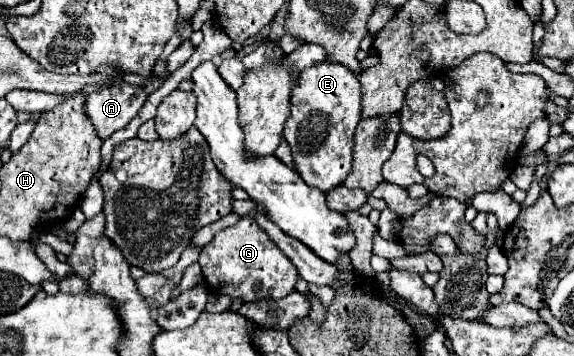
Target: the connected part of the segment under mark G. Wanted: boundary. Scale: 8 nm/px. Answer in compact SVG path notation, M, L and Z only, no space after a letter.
M242 216L234 226L218 232L210 244L206 244L198 258L202 274L212 294L228 294L242 298L244 302L262 298L284 298L294 292L298 270L286 258L286 254L256 226L254 218Z

